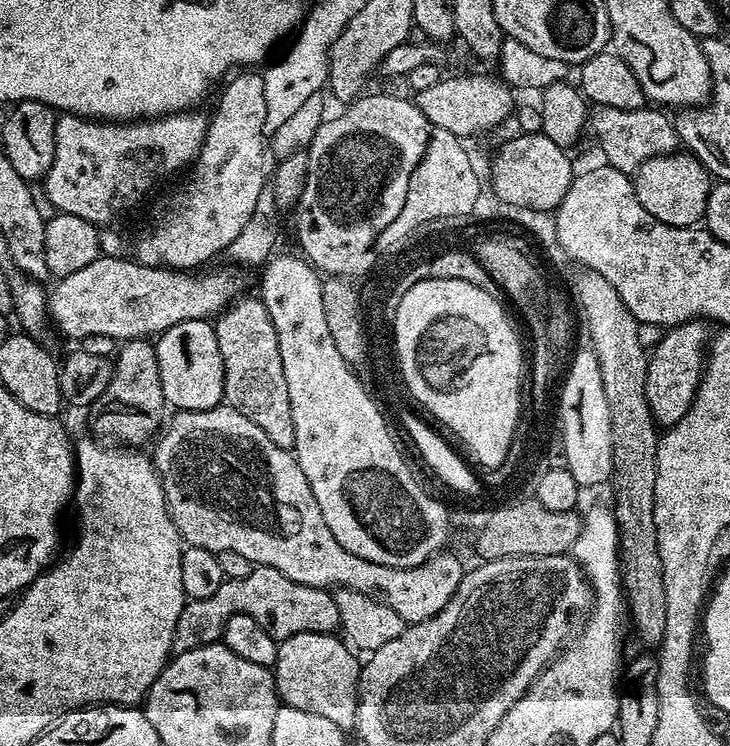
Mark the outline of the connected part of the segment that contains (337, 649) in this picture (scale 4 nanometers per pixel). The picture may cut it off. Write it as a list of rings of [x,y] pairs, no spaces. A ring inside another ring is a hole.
[[[330,632],[294,634],[276,646],[276,695],[284,704],[330,718],[334,726],[355,729],[359,708],[361,661],[339,635]]]

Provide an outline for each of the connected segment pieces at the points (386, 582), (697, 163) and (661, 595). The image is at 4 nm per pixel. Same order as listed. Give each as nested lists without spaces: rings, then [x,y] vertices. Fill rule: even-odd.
[[[221,402],[217,408],[211,408],[210,410],[177,411],[175,415],[176,417],[173,418],[172,425],[170,425],[170,420],[167,427],[159,433],[158,439],[155,441],[155,444],[157,443],[156,452],[153,451],[151,453],[151,458],[156,466],[158,478],[162,482],[162,490],[164,491],[170,518],[178,530],[181,541],[187,547],[205,548],[214,553],[221,552],[222,550],[238,550],[238,554],[243,554],[245,558],[250,558],[252,565],[278,570],[282,574],[286,574],[286,578],[290,578],[294,582],[302,582],[302,586],[314,586],[315,588],[327,588],[329,590],[353,588],[362,594],[380,600],[386,606],[390,606],[390,610],[394,610],[394,614],[402,617],[405,625],[426,622],[430,618],[434,618],[436,614],[443,610],[446,602],[450,602],[450,598],[454,598],[454,590],[458,590],[458,586],[462,582],[466,571],[466,564],[463,564],[458,557],[451,556],[451,551],[437,552],[436,555],[430,557],[426,562],[422,562],[418,566],[410,566],[409,568],[382,566],[378,562],[366,562],[366,558],[358,558],[358,554],[350,554],[350,550],[346,550],[342,546],[342,542],[338,542],[338,538],[334,538],[334,534],[330,534],[330,526],[326,526],[326,518],[322,518],[322,510],[318,510],[318,502],[314,498],[314,490],[310,490],[310,482],[306,482],[306,474],[302,474],[302,466],[298,466],[295,455],[287,448],[274,446],[274,442],[270,442],[270,438],[266,438],[263,430],[258,426],[254,426],[254,422],[250,422],[250,418],[246,418],[246,414],[238,414],[238,410],[229,408],[227,403]]]
[[[677,150],[667,156],[655,156],[646,161],[634,173],[636,197],[654,218],[670,226],[691,228],[704,219],[708,192],[714,183],[713,177],[701,160],[684,150]]]
[[[581,271],[581,276],[576,280],[576,296],[580,299],[580,308],[584,311],[584,316],[588,319],[588,336],[592,339],[591,347],[594,349],[598,358],[598,366],[602,370],[602,390],[606,390],[606,406],[610,406],[610,438],[612,439],[612,479],[610,481],[610,489],[612,488],[612,504],[610,503],[610,511],[614,517],[614,523],[618,533],[618,555],[620,557],[620,567],[622,569],[622,592],[626,597],[626,610],[632,614],[632,626],[636,630],[636,636],[644,644],[656,644],[660,646],[665,643],[668,635],[668,599],[666,598],[666,578],[662,570],[662,554],[658,550],[658,534],[656,533],[656,523],[654,522],[654,482],[656,481],[656,471],[658,470],[658,446],[660,445],[661,433],[658,431],[656,419],[652,417],[650,410],[650,402],[646,402],[646,370],[648,369],[649,353],[646,346],[640,340],[640,329],[642,327],[640,321],[634,318],[634,314],[630,314],[630,310],[626,310],[626,302],[622,302],[622,298],[618,298],[618,290],[614,290],[614,286],[610,286],[610,282],[606,282],[606,278],[602,278],[602,274]]]

